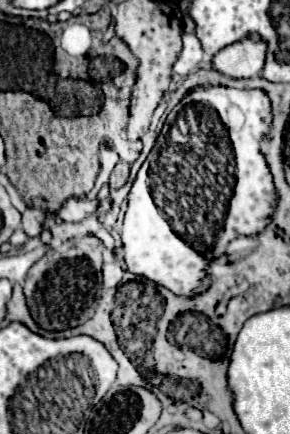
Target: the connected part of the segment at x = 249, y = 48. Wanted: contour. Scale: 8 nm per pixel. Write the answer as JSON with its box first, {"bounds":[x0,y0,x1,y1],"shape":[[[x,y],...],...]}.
{"bounds":[213,36,267,78],"shape":[[[245,36],[219,50],[213,58],[213,68],[229,78],[253,78],[265,66],[267,44],[261,38]]]}

